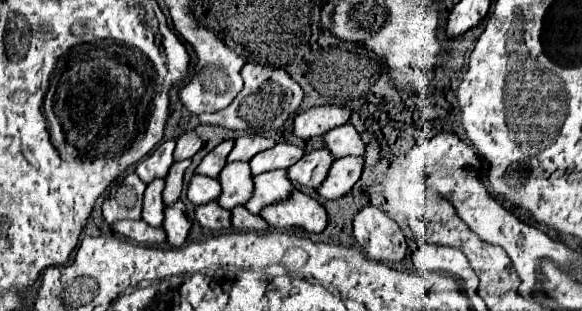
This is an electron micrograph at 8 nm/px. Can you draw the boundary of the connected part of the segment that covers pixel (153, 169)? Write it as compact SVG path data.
M166 140L148 158L138 162L136 174L142 178L142 182L148 184L154 178L164 178L168 174L170 166L174 164L174 158L172 158L174 146L176 146L176 140Z

